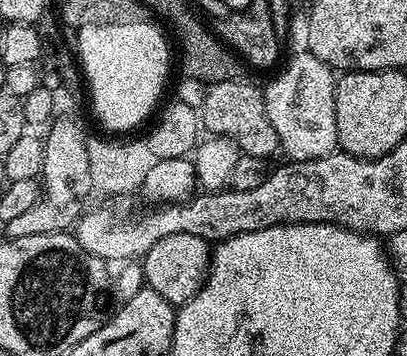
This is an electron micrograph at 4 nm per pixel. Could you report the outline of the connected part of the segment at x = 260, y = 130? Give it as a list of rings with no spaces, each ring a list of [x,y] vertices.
[[[243,79],[237,81],[221,81],[212,83],[204,93],[204,103],[201,108],[201,123],[207,127],[212,136],[231,139],[240,152],[266,160],[267,155],[280,150],[277,129],[269,125],[269,117],[265,113],[265,101],[262,90]]]

